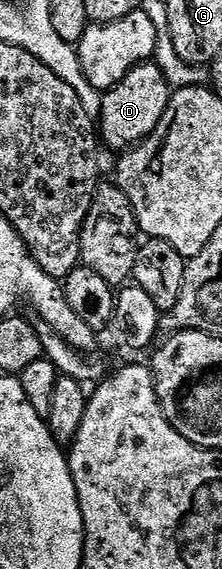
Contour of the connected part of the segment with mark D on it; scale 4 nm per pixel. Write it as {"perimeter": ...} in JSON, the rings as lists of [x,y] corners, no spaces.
{"perimeter":[[[153,61],[140,63],[138,67],[131,69],[131,73],[127,73],[127,77],[123,77],[123,81],[119,81],[109,91],[102,94],[99,139],[104,146],[106,143],[111,150],[117,151],[116,153],[124,153],[136,147],[138,143],[142,143],[149,138],[155,125],[159,125],[159,121],[163,121],[163,113],[167,109],[171,94],[171,79],[168,74],[165,76],[155,64],[156,62]]]}

